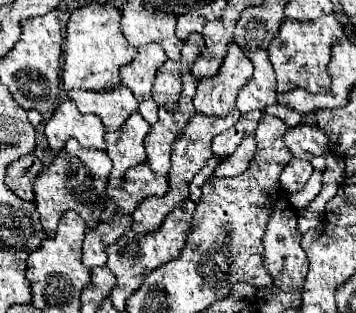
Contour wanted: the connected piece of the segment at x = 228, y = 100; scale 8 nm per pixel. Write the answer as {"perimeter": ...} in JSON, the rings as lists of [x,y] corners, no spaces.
{"perimeter":[[[232,41],[228,53],[220,65],[216,77],[200,79],[194,95],[196,111],[206,115],[224,117],[236,107],[236,97],[240,89],[252,77],[252,61],[248,61],[244,49]]]}

